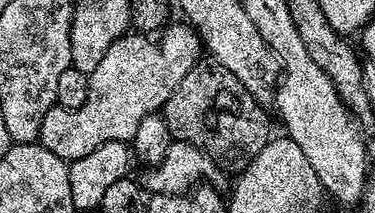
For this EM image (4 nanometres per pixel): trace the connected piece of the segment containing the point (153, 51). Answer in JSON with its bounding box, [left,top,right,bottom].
[38,21,204,160]

